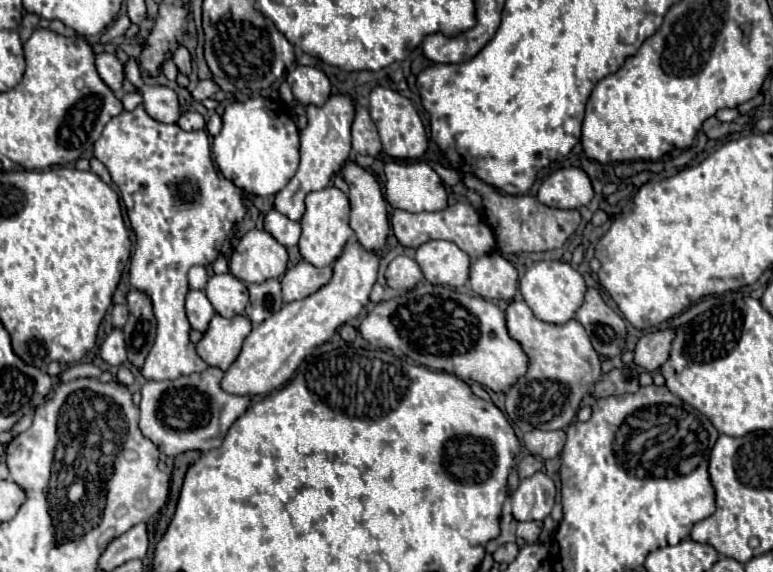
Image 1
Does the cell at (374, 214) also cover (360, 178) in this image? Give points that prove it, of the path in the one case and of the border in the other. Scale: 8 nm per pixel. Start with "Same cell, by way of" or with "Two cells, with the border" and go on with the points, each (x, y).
Same cell, by way of (374, 196)

